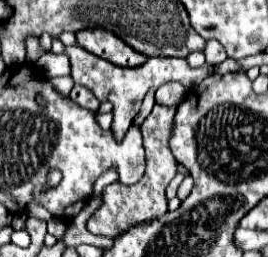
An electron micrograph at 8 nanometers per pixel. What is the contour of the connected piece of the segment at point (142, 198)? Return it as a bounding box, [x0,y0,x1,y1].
[87,105,177,237]

